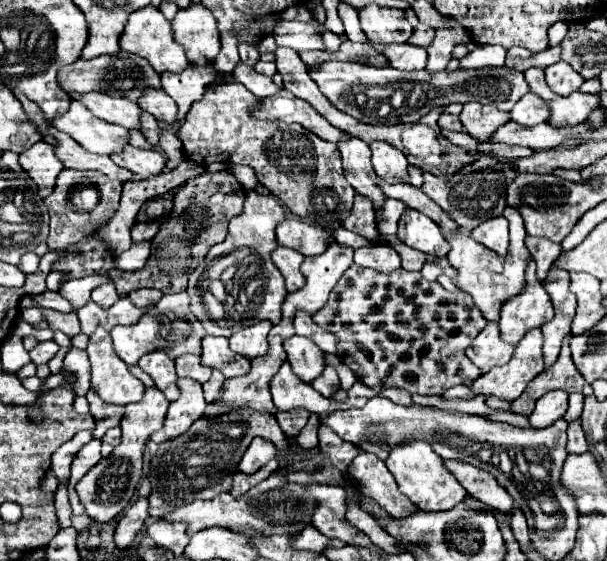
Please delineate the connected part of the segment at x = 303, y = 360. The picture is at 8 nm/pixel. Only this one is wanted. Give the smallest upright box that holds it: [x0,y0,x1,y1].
[284,335,324,383]

